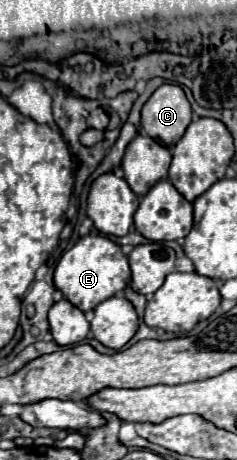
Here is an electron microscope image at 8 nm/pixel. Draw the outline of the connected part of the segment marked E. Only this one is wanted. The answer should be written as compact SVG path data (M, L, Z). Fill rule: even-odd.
M104 234L82 236L70 250L62 254L54 270L54 286L82 312L94 310L100 302L104 302L104 298L110 298L112 294L124 290L128 282L130 282L128 258L120 250L120 246Z

